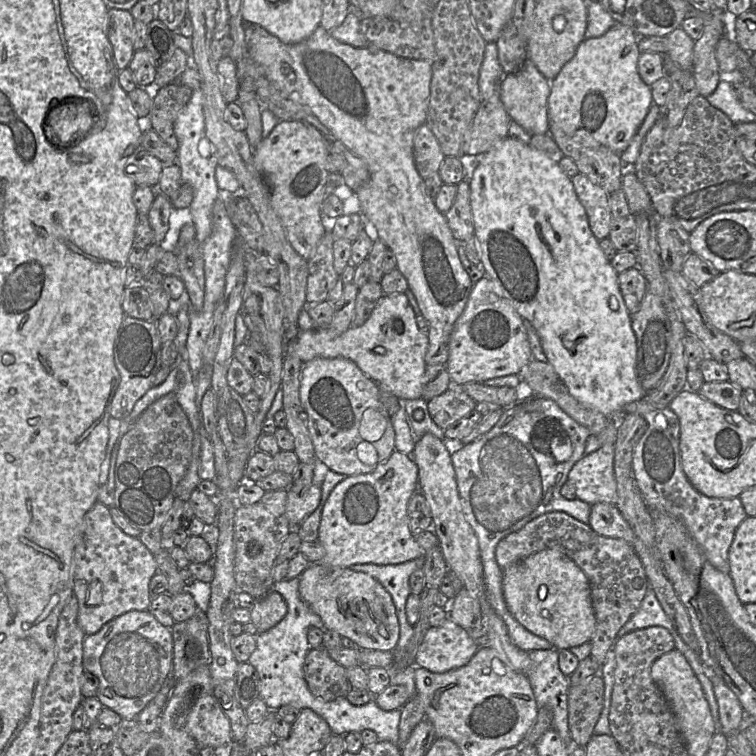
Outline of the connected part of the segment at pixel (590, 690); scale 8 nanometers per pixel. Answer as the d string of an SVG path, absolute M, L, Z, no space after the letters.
M594 675L568 689L568 725L574 746L585 747L604 705L604 680Z

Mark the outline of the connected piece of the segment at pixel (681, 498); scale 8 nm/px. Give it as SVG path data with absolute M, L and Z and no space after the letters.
M641 398L625 405L623 414L637 414L646 422L646 429L632 455L634 480L645 505L648 509L661 510L679 520L709 563L729 574L729 548L737 527L747 517L740 499L710 498L693 488L681 466L679 420L669 407L656 409Z

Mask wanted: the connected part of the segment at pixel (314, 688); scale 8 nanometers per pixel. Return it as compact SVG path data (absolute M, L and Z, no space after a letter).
M324 648L308 651L303 673L312 695L326 702L346 697L352 689L346 677L346 668L329 657Z

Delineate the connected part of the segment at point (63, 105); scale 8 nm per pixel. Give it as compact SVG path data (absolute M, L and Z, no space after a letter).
M67 96L72 101L58 100L44 119L44 132L48 141L58 147L77 145L95 125L96 119L89 100Z

